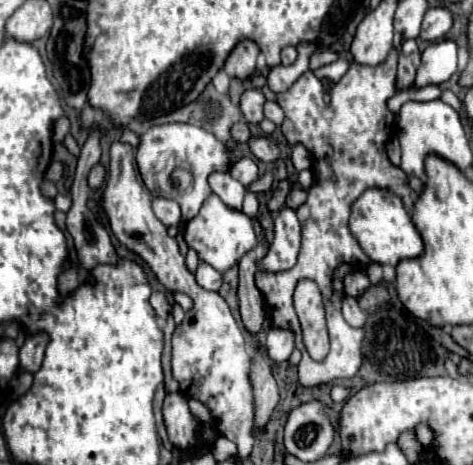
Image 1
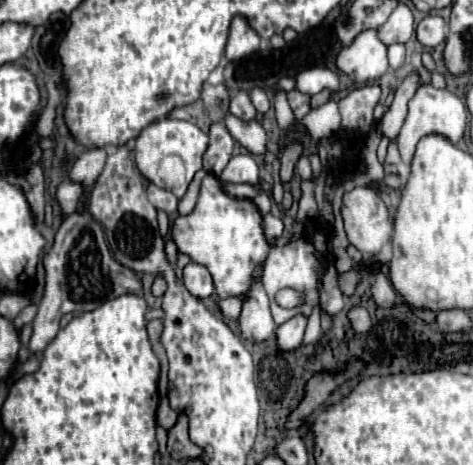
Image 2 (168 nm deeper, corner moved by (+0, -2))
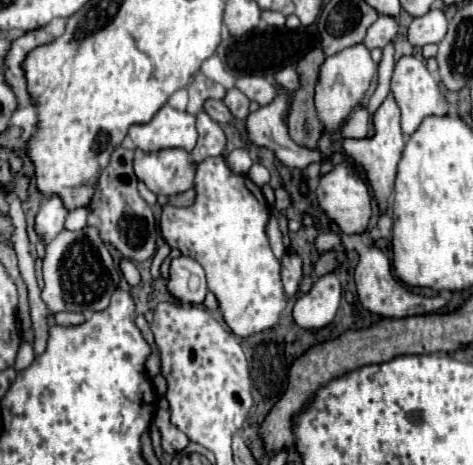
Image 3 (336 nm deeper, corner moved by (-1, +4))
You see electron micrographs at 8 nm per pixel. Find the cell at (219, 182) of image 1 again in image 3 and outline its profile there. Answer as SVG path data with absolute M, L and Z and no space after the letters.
M253 164L247 176L249 176L257 186L263 186L263 184L269 182L269 170L267 170L265 166L261 166L261 164Z

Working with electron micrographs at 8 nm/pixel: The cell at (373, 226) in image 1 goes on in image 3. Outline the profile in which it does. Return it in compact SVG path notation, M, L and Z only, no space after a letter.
M337 164L333 166L331 172L319 176L319 186L315 194L321 210L327 214L327 218L331 218L341 228L341 232L361 234L367 228L371 218L371 194L367 184L349 166Z

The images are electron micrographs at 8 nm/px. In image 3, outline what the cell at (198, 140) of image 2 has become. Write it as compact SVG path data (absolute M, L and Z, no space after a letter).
M165 104L149 122L133 124L129 136L137 148L155 152L159 148L191 150L197 142L195 116Z

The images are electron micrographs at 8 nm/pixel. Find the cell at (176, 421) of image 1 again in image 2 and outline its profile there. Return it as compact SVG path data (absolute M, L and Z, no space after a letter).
M162 398L160 406L158 406L156 422L158 422L162 428L166 428L166 430L170 430L170 428L172 428L172 426L178 422L178 412L170 408L170 404L168 404L168 398Z

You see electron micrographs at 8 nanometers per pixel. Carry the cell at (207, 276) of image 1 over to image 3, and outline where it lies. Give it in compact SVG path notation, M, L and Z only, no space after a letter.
M189 256L173 258L169 266L167 290L179 302L201 304L207 294L207 282L201 264Z

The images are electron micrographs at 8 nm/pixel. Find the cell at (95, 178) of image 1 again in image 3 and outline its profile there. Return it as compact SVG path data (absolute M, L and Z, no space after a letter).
M57 196L41 202L41 208L35 216L35 232L45 246L63 230L65 216L67 216L67 212Z

